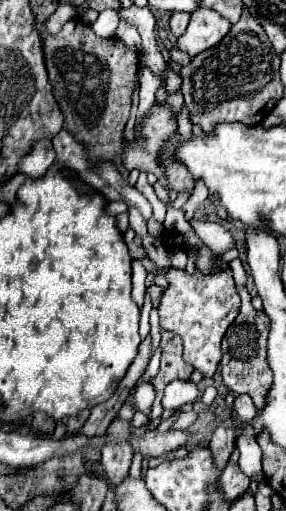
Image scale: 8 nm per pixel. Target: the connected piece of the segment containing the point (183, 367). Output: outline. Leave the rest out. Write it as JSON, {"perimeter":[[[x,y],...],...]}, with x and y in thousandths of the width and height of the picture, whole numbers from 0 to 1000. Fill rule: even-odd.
{"perimeter":[[[566,646],[566,669],[559,669],[559,685],[566,685],[566,701],[559,701],[559,728],[524,744],[538,763],[545,763],[545,779],[538,791],[524,798],[524,818],[559,818],[566,814],[566,771],[580,751],[594,751],[601,744],[629,740],[629,744],[657,744],[671,732],[671,716],[657,708],[643,708],[636,701],[636,665],[622,654],[601,654],[587,646]]]}

